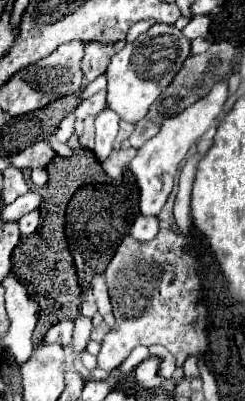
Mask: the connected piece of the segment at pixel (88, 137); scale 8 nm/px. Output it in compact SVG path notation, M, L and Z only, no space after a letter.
M87 117L83 123L85 123L85 129L83 129L83 135L79 137L79 147L93 149L93 143L95 143L95 127L93 127L93 117Z

